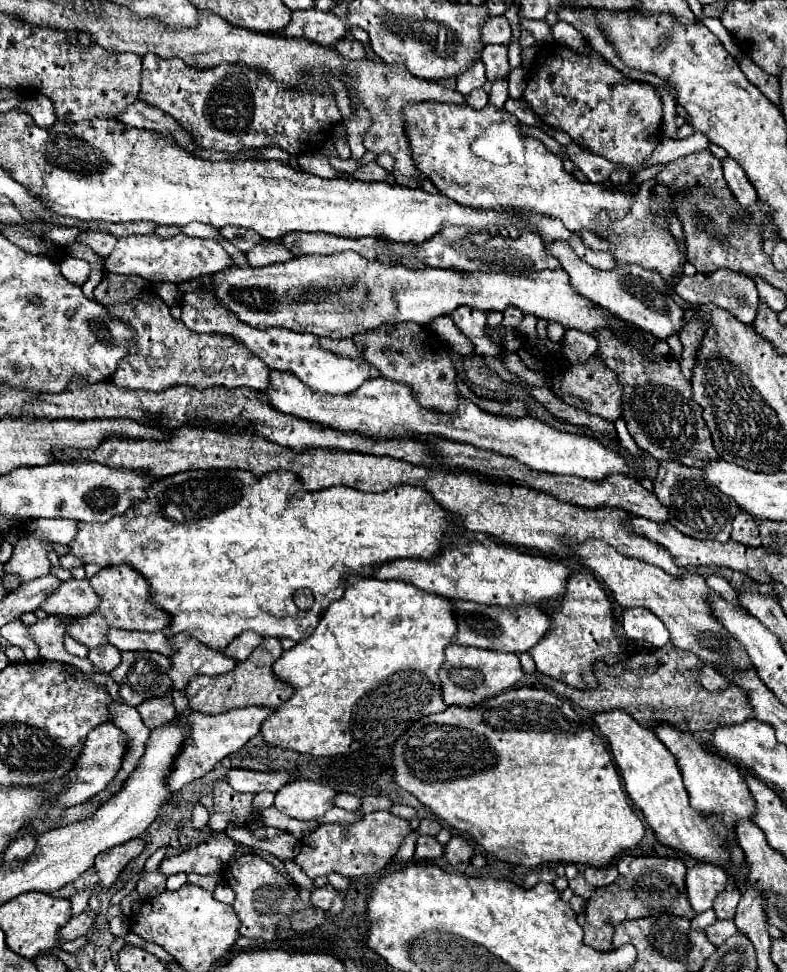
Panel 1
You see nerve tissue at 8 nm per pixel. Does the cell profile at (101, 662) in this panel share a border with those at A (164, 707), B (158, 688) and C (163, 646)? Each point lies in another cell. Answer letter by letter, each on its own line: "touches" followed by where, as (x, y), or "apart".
A: apart
B: touches (119, 663)
C: touches (114, 646)

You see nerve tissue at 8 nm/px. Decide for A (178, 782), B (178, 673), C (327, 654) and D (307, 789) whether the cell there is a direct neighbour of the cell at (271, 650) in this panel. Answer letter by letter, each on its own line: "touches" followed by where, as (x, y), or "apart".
A: touches (233, 709)
B: touches (210, 675)
C: touches (283, 680)
D: apart

